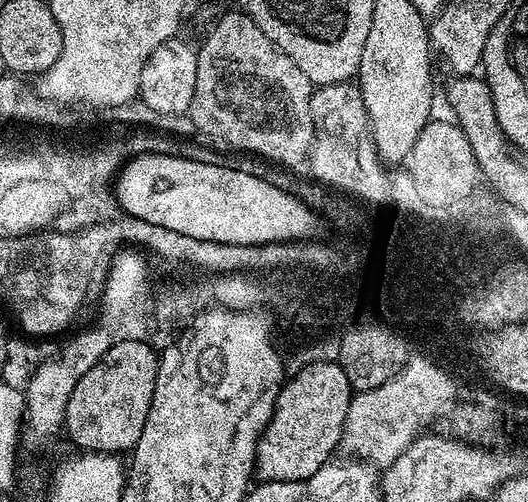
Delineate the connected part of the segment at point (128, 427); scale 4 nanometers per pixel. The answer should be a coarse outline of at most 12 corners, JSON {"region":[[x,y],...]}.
{"region":[[150,343],[114,344],[76,383],[82,451],[135,447],[157,381]]}

